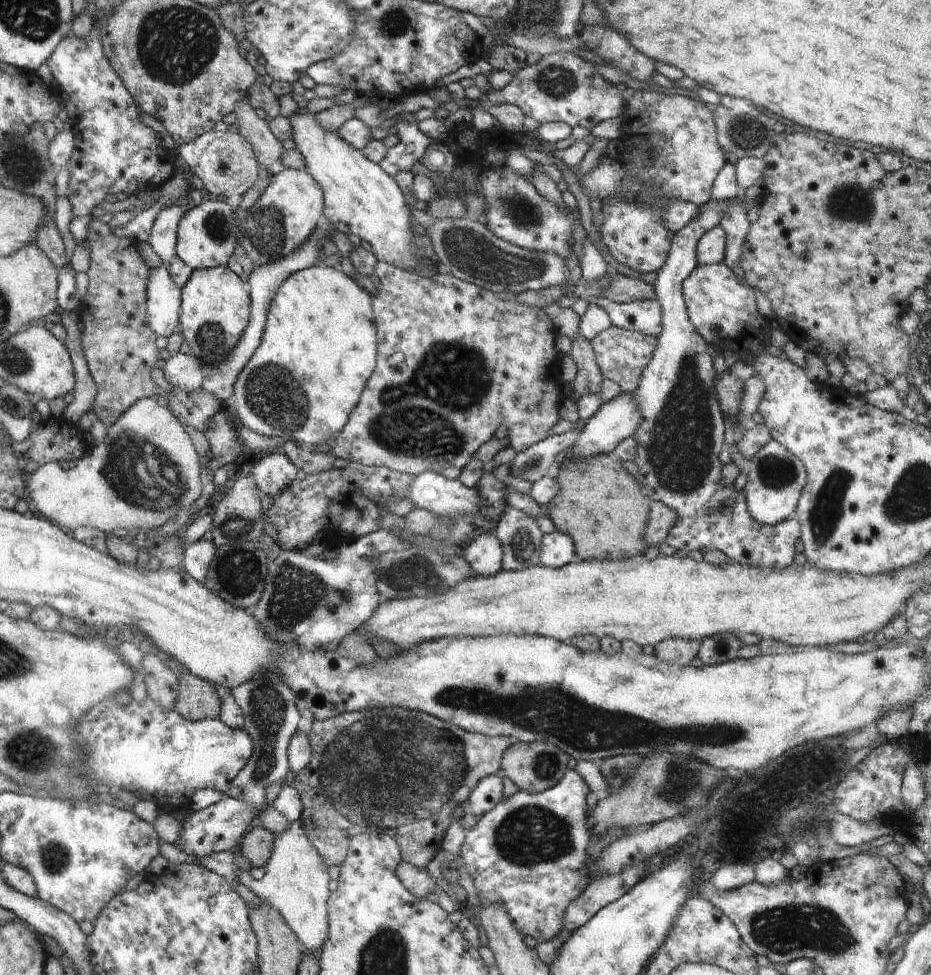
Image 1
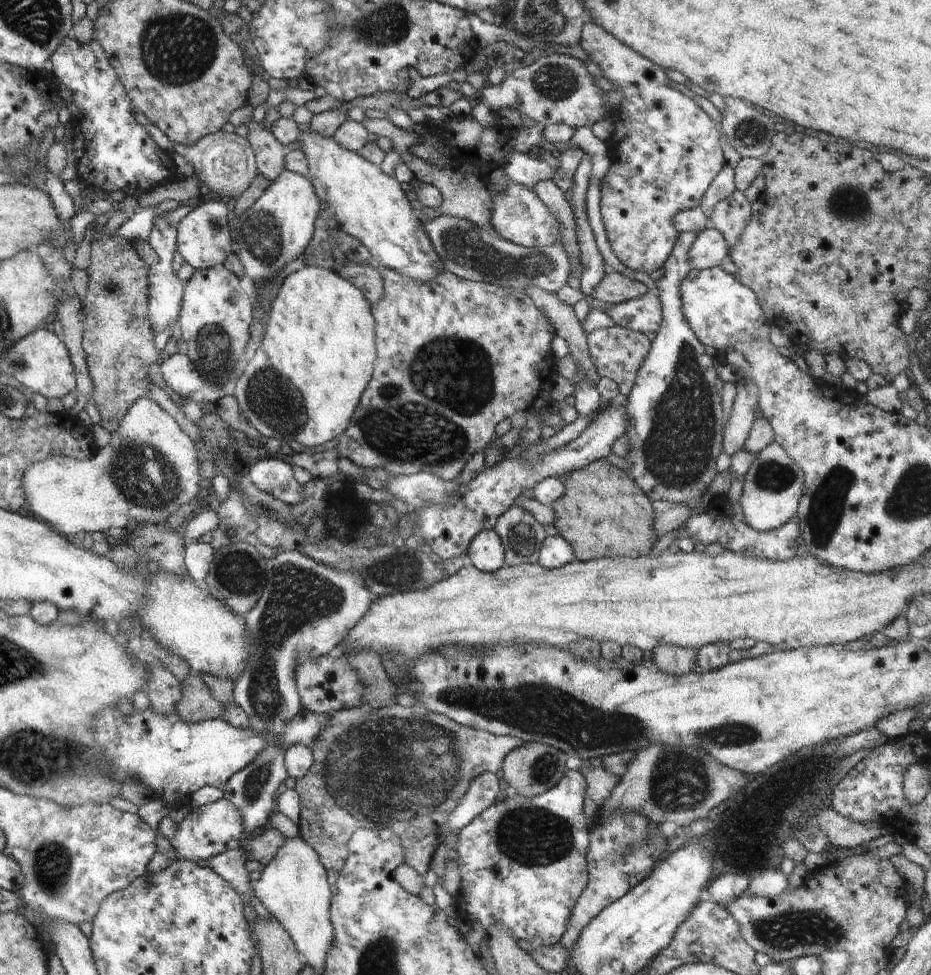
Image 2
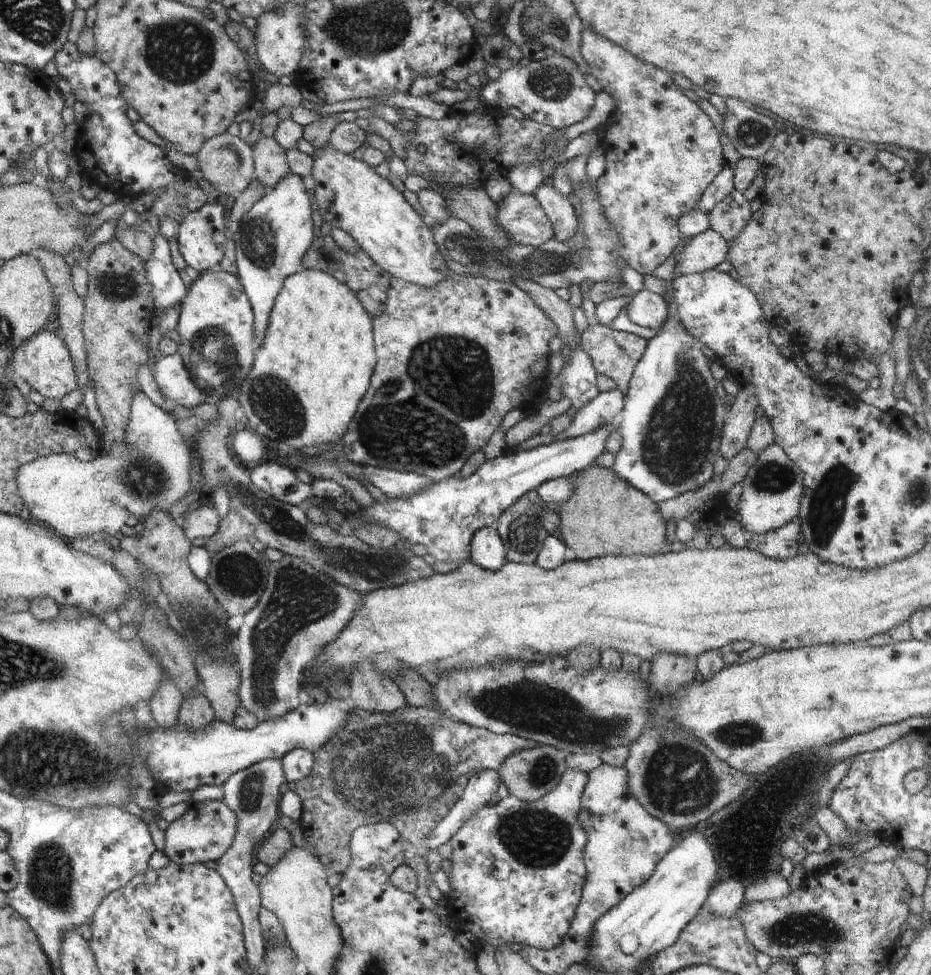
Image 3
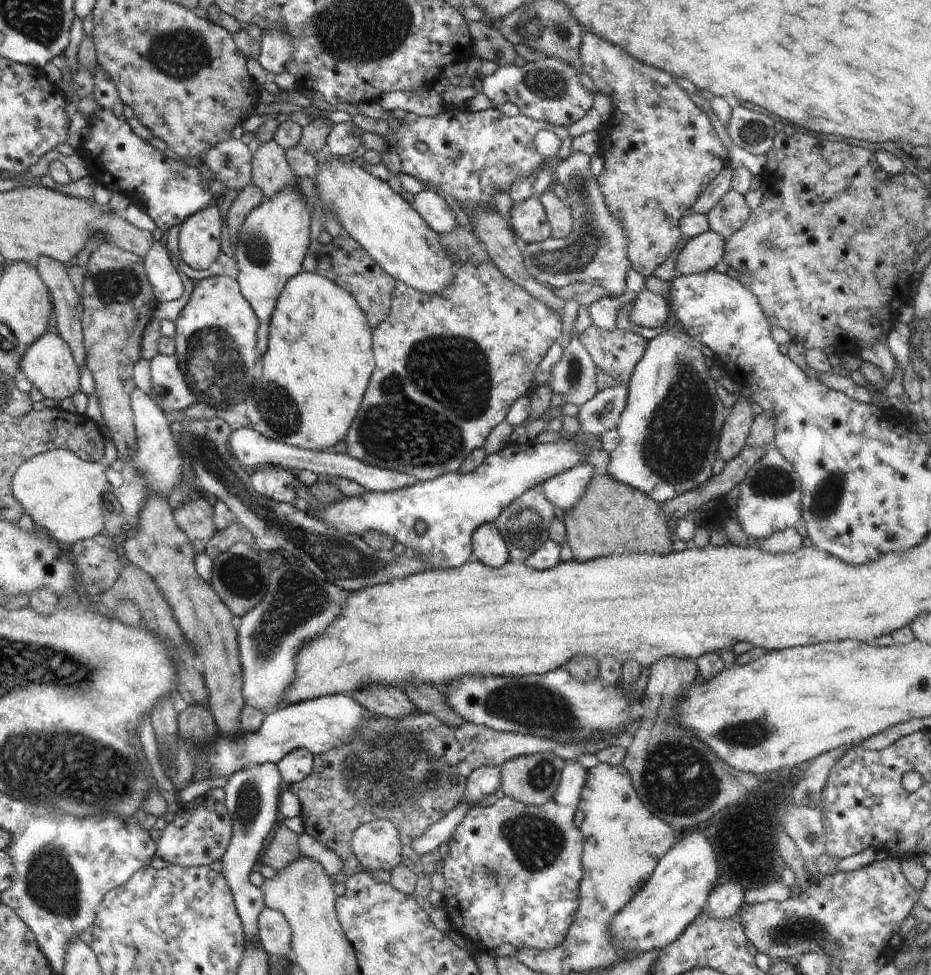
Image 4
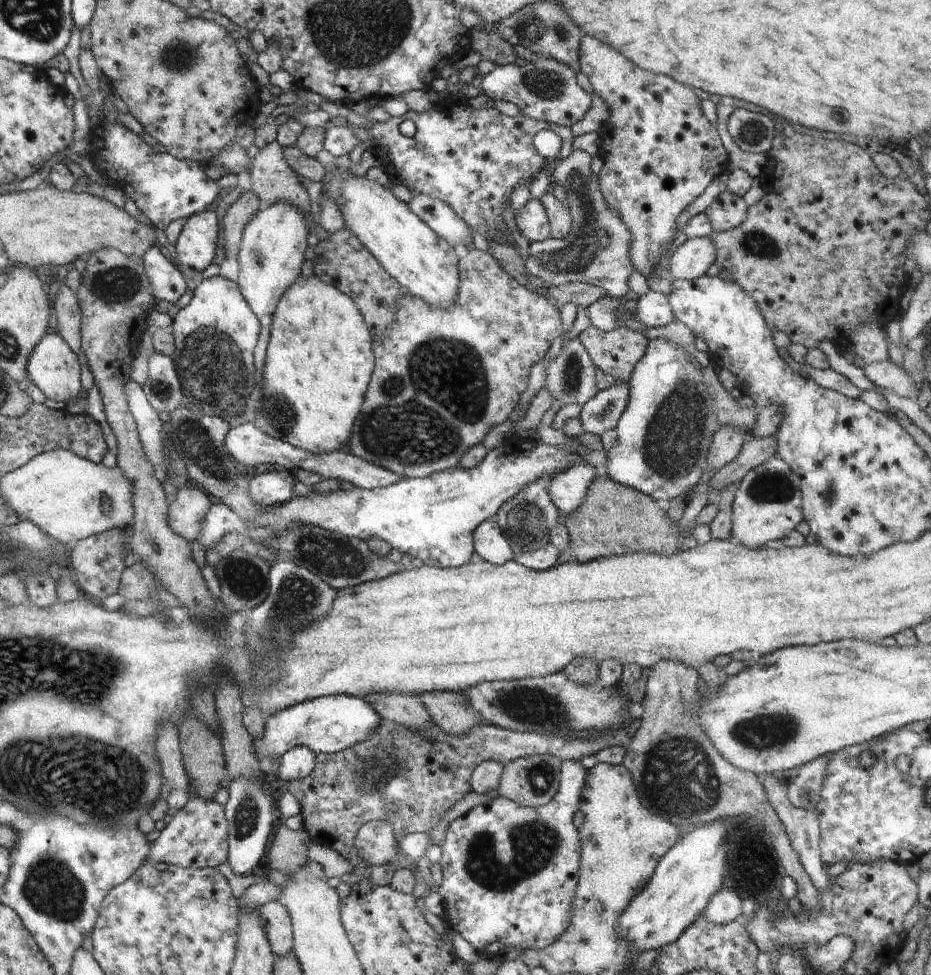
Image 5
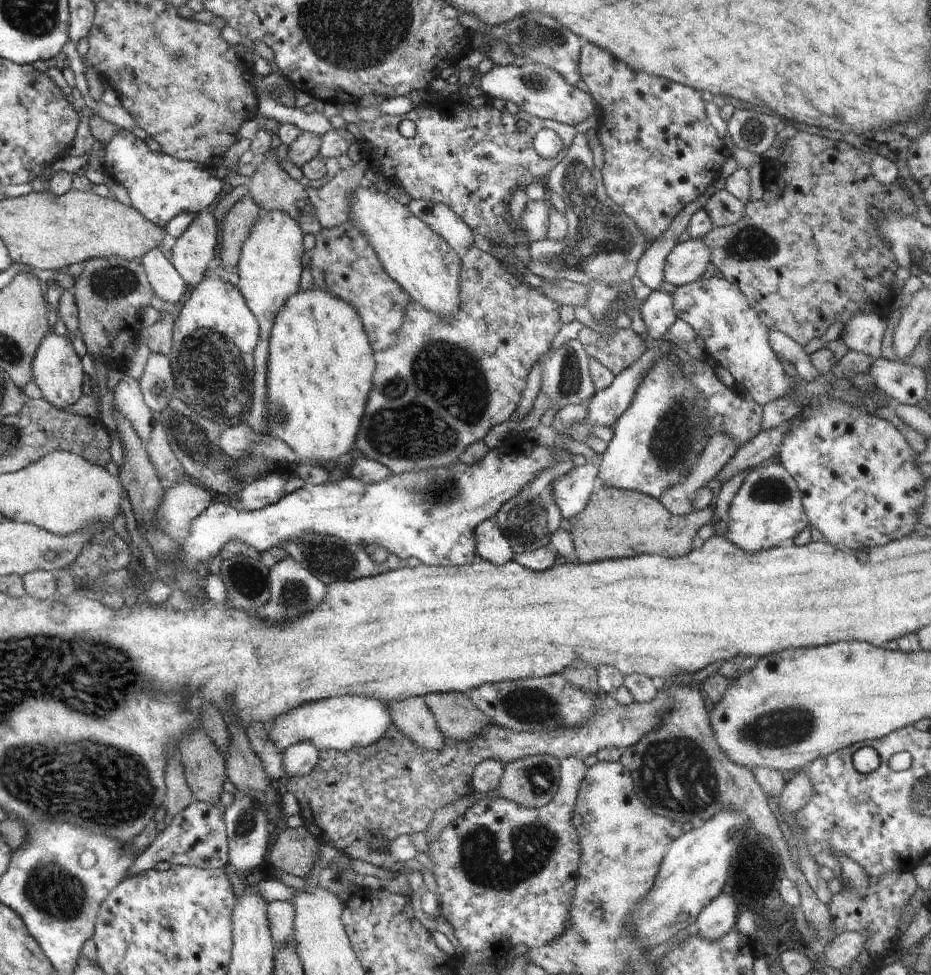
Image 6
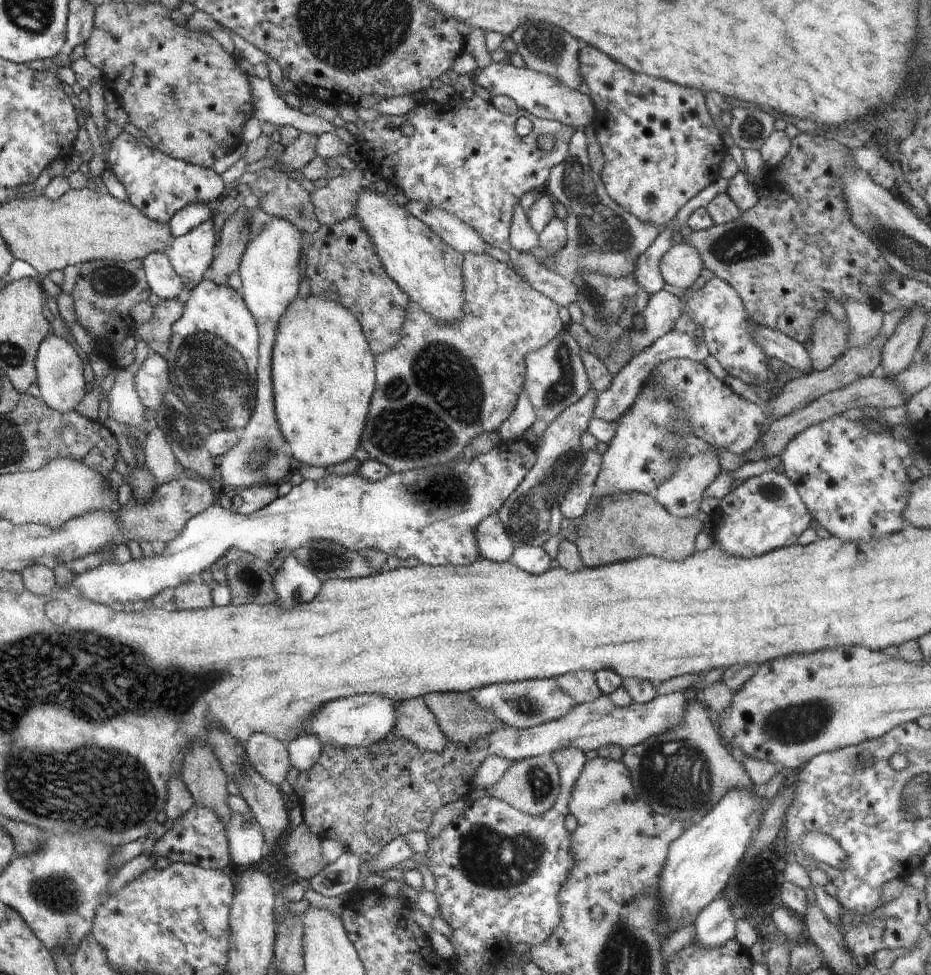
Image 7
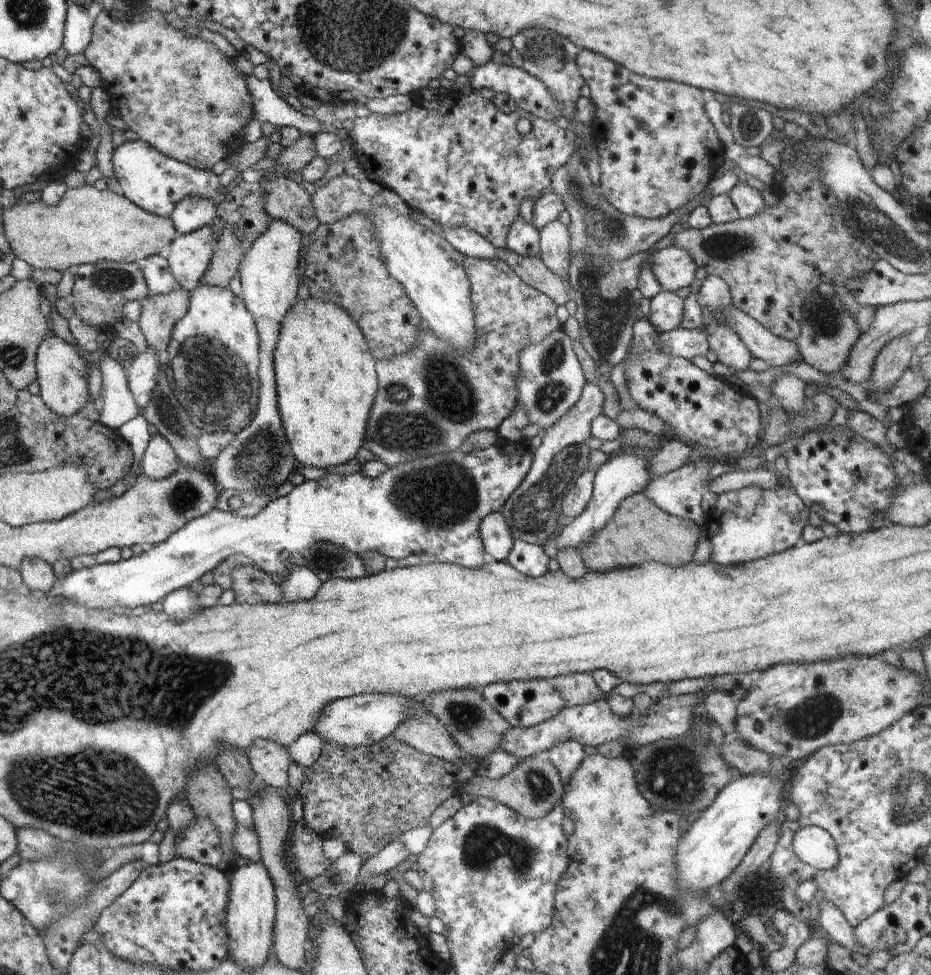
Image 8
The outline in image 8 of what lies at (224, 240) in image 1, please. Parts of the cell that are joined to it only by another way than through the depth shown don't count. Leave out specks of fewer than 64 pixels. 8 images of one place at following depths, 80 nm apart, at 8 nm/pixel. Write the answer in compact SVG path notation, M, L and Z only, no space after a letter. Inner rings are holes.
M203 226L194 232L178 235L164 254L178 286L190 292L198 286L210 266L212 230Z

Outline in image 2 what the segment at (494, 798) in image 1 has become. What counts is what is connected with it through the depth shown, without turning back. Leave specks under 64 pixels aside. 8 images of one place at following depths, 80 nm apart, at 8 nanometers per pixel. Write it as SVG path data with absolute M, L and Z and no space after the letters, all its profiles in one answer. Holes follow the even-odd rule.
M485 772L471 780L468 792L464 796L458 810L448 817L447 824L443 826L442 841L450 830L462 828L473 818L476 818L484 809L496 804L496 796L500 792L500 782L497 774Z

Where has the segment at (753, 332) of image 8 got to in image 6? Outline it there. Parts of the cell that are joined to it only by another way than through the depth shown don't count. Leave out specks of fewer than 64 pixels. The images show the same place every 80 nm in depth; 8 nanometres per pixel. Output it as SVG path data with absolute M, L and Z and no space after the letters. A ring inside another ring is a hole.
M769 331L768 338L772 350L777 356L788 360L795 366L800 379L808 383L817 379L820 373L812 366L808 354L803 352L802 346L780 331Z

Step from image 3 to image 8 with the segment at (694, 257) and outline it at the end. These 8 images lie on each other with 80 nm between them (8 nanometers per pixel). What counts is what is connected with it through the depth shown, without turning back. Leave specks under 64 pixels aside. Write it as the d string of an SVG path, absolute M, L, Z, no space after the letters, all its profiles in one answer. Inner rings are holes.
M676 245L656 251L650 260L651 270L664 291L674 292L689 286L696 276L698 266L692 255Z

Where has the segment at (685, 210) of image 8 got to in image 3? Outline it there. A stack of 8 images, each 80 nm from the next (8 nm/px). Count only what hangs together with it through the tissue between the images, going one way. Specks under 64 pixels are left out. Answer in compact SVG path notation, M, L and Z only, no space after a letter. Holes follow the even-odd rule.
M584 155L574 157L568 162L567 173L573 192L582 201L582 214L578 217L577 231L570 241L562 243L554 238L537 247L510 242L505 249L494 250L493 244L488 239L478 236L468 223L451 216L430 227L434 242L450 272L486 277L495 281L506 280L508 273L509 277L528 279L552 290L568 288L572 284L580 286L584 281L587 283L610 281L622 285L620 268L627 263L619 255L619 236L604 214L596 186L590 184L594 182L586 173L587 157Z

